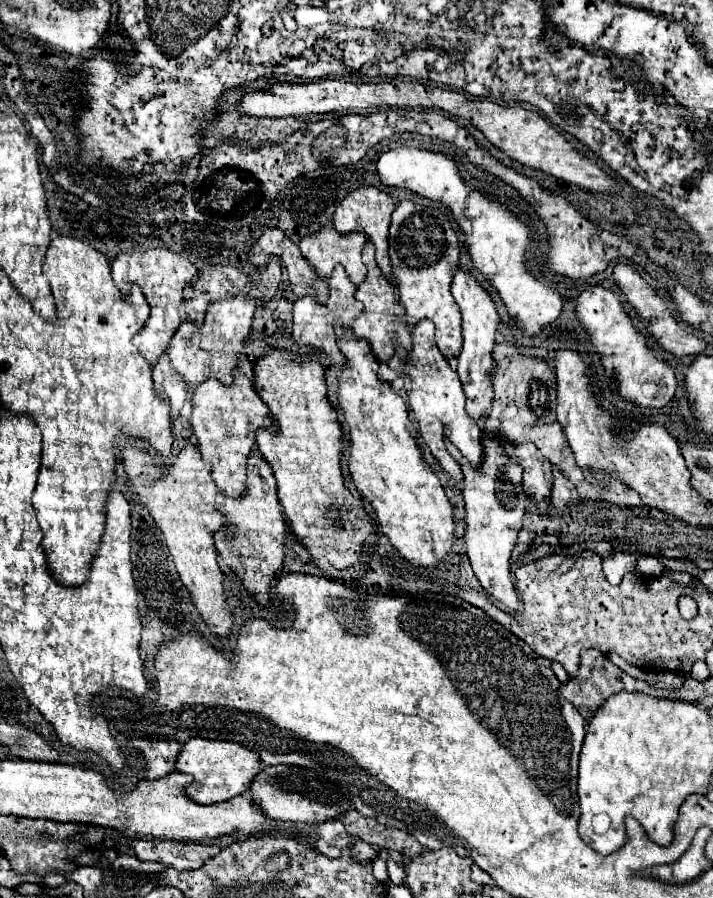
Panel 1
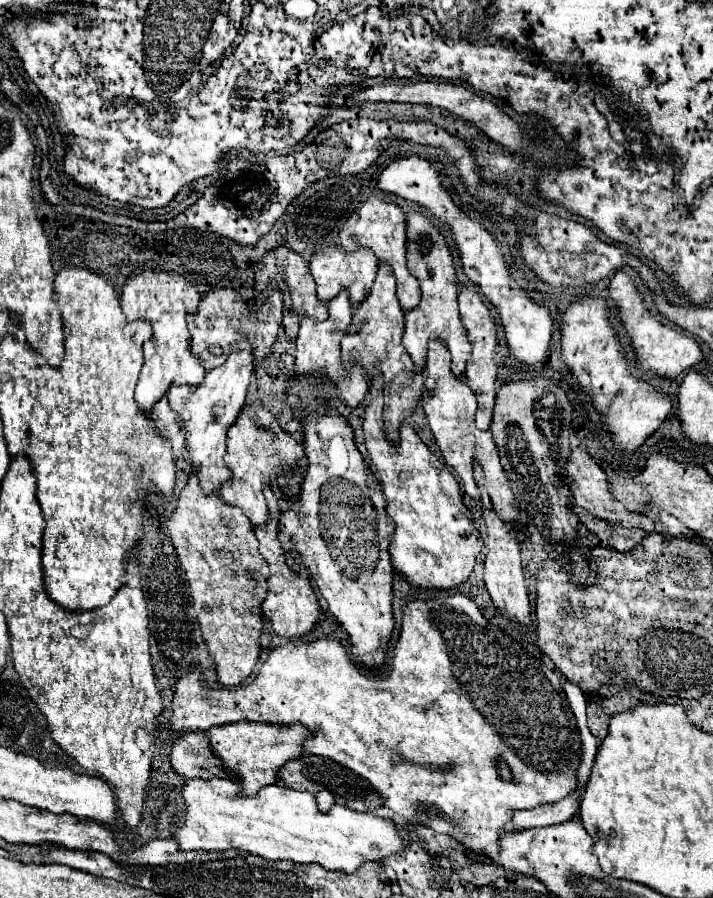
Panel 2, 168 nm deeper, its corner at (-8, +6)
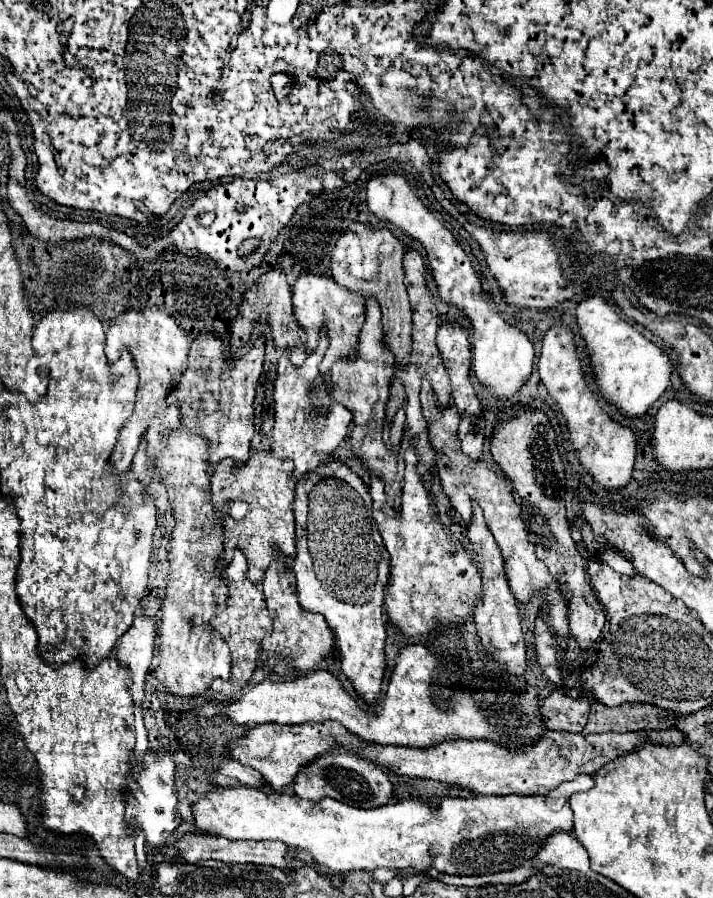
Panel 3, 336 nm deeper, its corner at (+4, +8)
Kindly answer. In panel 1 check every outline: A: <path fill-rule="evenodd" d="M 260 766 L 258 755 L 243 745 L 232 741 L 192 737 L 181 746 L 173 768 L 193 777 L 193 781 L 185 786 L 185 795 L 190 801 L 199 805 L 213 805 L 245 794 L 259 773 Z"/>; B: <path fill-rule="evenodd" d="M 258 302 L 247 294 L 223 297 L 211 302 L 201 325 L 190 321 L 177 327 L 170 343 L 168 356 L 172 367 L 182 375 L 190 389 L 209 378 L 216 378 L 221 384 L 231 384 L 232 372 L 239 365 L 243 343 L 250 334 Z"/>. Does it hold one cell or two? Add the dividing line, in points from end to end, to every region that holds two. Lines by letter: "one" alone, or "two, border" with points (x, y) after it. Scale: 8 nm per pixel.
A: one
B: one

